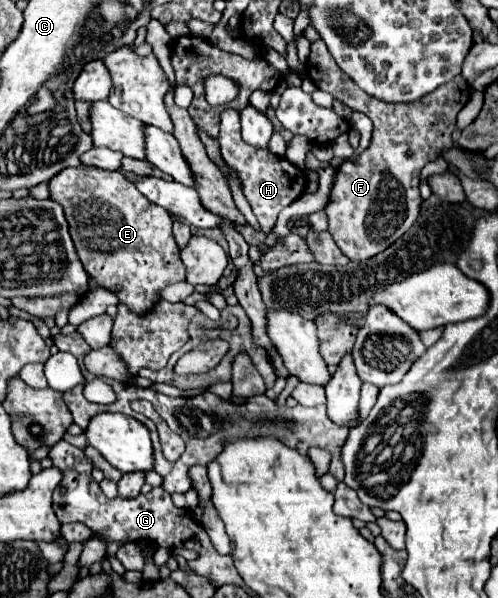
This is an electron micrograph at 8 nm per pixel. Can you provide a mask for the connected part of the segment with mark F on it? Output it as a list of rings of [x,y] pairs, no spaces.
[[[322,40],[312,42],[312,52],[308,56],[306,70],[308,70],[310,80],[318,86],[318,90],[324,90],[324,92],[332,94],[336,100],[344,102],[352,110],[364,112],[374,124],[370,146],[360,156],[348,158],[338,166],[334,184],[332,184],[332,190],[330,190],[330,200],[326,204],[328,232],[334,236],[334,242],[340,246],[340,250],[350,260],[368,260],[368,258],[376,256],[378,252],[386,250],[390,244],[394,244],[416,222],[416,218],[420,214],[420,204],[422,204],[422,196],[418,192],[420,170],[424,168],[426,162],[436,160],[442,152],[446,152],[454,146],[450,134],[456,128],[456,114],[462,110],[462,106],[470,98],[470,86],[462,76],[456,76],[452,82],[442,84],[438,90],[434,90],[432,94],[428,94],[428,96],[424,96],[416,102],[386,104],[382,100],[376,100],[376,98],[368,96],[358,86],[354,86],[354,80],[338,68],[338,64],[334,62],[332,54],[328,52],[328,48]]]

